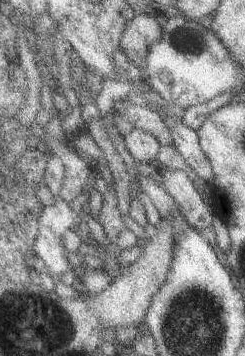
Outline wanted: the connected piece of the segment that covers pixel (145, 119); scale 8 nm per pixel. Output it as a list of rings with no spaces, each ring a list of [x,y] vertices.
[[[126,99],[114,102],[114,113],[133,123],[134,127],[151,133],[161,145],[172,145],[174,137],[165,117],[158,110],[136,105]]]

